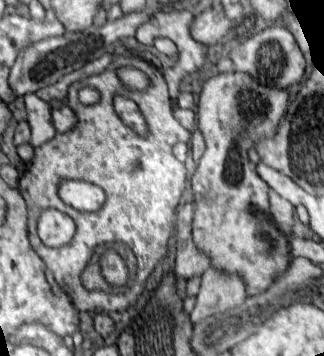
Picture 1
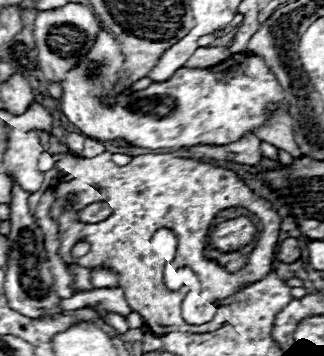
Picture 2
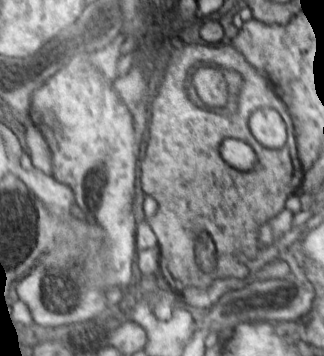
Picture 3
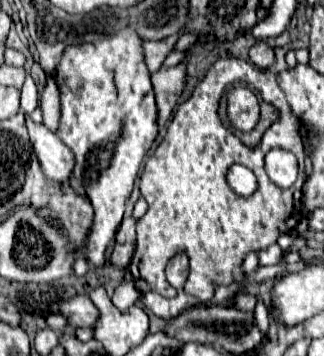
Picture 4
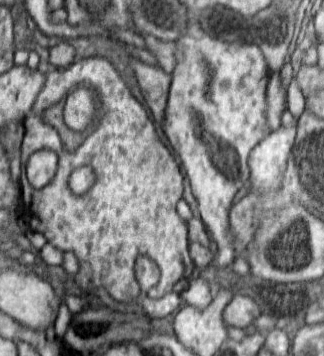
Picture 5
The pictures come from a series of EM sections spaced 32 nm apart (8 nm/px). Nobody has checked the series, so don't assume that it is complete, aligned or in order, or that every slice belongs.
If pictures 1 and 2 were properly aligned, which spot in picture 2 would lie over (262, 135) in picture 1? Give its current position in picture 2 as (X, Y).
(128, 66)

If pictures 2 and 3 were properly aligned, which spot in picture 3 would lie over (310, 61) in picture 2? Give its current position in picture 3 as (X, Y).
(31, 46)

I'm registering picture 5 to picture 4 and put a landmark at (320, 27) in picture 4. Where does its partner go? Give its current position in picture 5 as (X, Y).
(3, 27)

